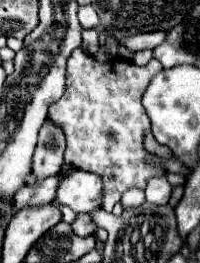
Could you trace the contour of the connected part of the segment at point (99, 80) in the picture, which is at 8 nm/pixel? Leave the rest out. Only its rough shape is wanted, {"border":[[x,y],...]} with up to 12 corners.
{"border":[[67,59],[49,119],[65,161],[103,179],[105,211],[145,189],[141,105],[163,67]]}

